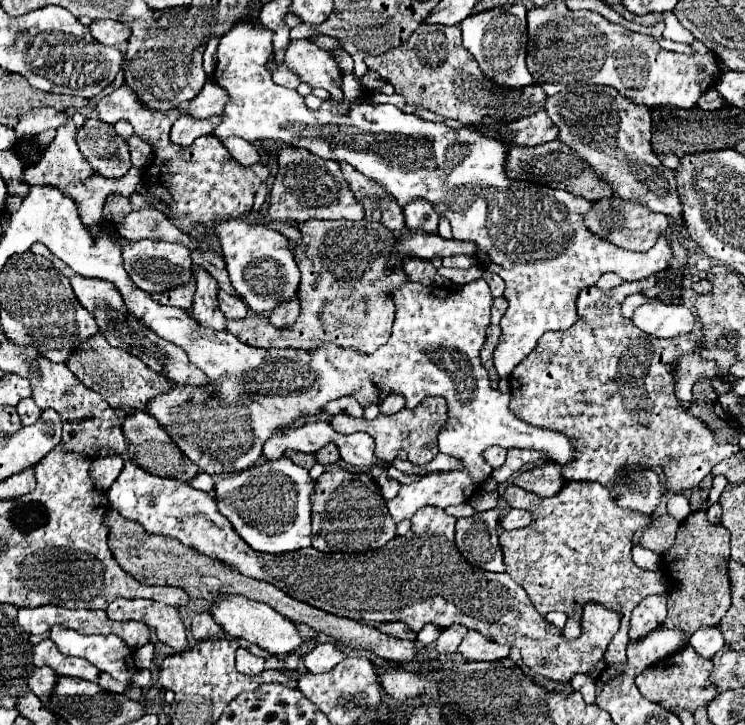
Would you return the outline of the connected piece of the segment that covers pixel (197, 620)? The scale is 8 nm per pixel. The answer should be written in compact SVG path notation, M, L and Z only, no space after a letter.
M196 614L192 618L192 636L196 640L206 640L212 638L214 634L218 634L222 628L220 624L216 624L216 620L210 614Z

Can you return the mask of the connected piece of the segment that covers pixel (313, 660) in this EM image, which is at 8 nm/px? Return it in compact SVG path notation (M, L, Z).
M318 644L310 654L302 656L304 668L310 674L330 672L338 662L344 660L344 654L334 644Z

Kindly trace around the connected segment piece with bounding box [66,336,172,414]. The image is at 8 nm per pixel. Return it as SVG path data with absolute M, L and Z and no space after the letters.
M94 336L82 342L80 348L72 352L72 358L68 358L66 364L86 388L92 388L94 392L98 392L108 404L112 404L112 408L122 410L124 414L146 410L148 400L172 388L172 382L168 382L168 378L152 372L144 362L140 362L136 356L128 354L126 350L110 346L102 336Z

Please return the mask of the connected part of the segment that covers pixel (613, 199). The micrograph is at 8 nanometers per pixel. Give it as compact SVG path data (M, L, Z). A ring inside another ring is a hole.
M610 196L610 198L598 200L592 206L592 210L588 212L588 218L584 218L584 224L598 238L610 240L612 244L626 248L626 250L632 250L632 252L648 252L662 234L668 234L668 240L672 242L672 254L674 254L670 268L684 272L688 252L678 244L676 236L670 230L670 222L664 214L652 214L650 210L644 210L644 206L640 206L638 202L624 202L624 200L620 200L620 196Z

